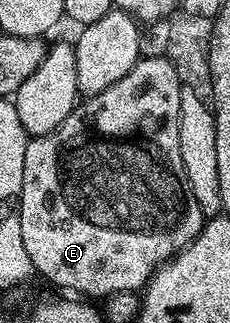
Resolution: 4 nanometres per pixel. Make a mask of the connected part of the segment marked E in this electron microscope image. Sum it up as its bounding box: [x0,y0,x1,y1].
[19,55,207,298]

